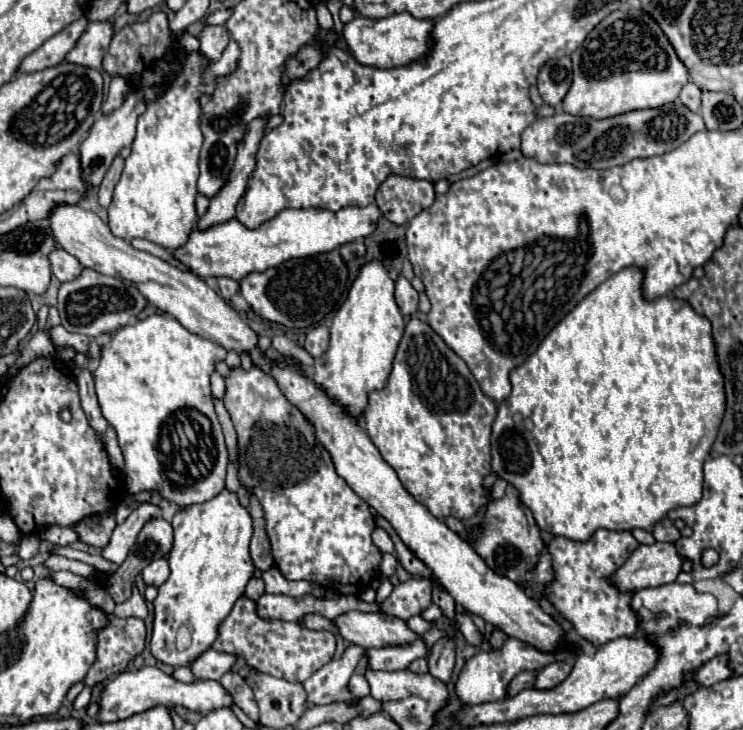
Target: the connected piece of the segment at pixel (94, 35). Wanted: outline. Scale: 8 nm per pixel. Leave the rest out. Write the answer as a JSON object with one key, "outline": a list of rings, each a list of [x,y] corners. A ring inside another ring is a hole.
{"outline":[[[90,21],[86,33],[80,37],[76,47],[66,55],[66,61],[100,69],[112,37],[114,37],[112,21]]]}

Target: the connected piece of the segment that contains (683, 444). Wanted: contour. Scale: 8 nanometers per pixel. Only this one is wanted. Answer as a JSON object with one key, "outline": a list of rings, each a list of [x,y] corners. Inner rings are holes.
{"outline":[[[624,267],[622,271],[618,271],[616,275],[612,275],[610,279],[606,279],[600,287],[596,287],[588,297],[584,297],[584,299],[576,305],[576,309],[572,309],[572,311],[548,333],[548,337],[538,345],[536,353],[532,353],[532,357],[528,357],[528,361],[524,361],[524,365],[516,367],[516,369],[510,373],[512,393],[510,393],[508,399],[504,399],[504,401],[498,405],[498,417],[496,417],[494,425],[492,425],[492,471],[498,473],[498,477],[506,479],[508,483],[512,483],[512,485],[520,491],[522,501],[530,507],[530,511],[532,511],[532,515],[534,515],[538,527],[544,529],[544,531],[548,531],[548,533],[552,533],[552,535],[564,535],[564,537],[574,539],[574,541],[588,541],[588,539],[594,535],[594,531],[600,529],[600,527],[604,527],[604,529],[614,529],[614,531],[630,531],[630,529],[640,527],[640,529],[650,531],[650,529],[654,527],[654,523],[660,521],[660,519],[664,519],[670,509],[694,505],[694,503],[702,497],[702,465],[704,465],[704,461],[708,459],[710,447],[712,447],[712,443],[714,443],[714,439],[716,439],[716,433],[718,433],[718,427],[720,427],[720,421],[722,421],[724,409],[726,409],[724,377],[720,377],[720,365],[718,365],[718,361],[716,361],[716,345],[714,345],[714,341],[712,341],[712,325],[710,325],[710,321],[708,321],[706,317],[698,315],[698,313],[696,313],[686,301],[682,301],[682,299],[668,297],[668,295],[656,297],[656,299],[652,299],[652,301],[644,299],[644,297],[642,297],[642,281],[644,281],[644,271],[642,271],[642,269],[638,269],[638,267]],[[516,413],[520,413],[520,415],[524,417],[524,421],[528,421],[532,427],[530,427],[530,429],[516,429]]]}

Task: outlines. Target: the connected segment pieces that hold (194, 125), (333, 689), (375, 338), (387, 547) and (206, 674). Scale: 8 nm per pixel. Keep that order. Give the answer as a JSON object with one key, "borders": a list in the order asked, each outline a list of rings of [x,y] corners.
{"borders":[[[[228,41],[228,45],[222,51],[222,57],[216,61],[208,61],[200,51],[194,51],[188,55],[186,65],[182,73],[172,81],[170,89],[154,103],[146,107],[146,111],[138,117],[138,131],[136,139],[132,143],[132,153],[126,159],[126,167],[122,171],[122,177],[114,189],[112,203],[108,207],[108,227],[116,237],[122,237],[126,241],[132,241],[136,237],[148,239],[156,245],[162,245],[164,249],[178,249],[188,239],[190,231],[196,223],[196,209],[194,201],[198,195],[196,181],[198,181],[198,153],[204,141],[202,129],[200,129],[200,97],[204,93],[212,95],[216,91],[216,81],[220,77],[226,77],[228,73],[234,73],[238,69],[240,59],[240,47],[236,41]]],[[[350,645],[342,653],[342,657],[332,659],[328,665],[316,671],[310,679],[306,679],[304,689],[308,693],[308,703],[314,703],[314,705],[326,705],[334,701],[356,703],[358,697],[354,697],[346,689],[346,685],[362,655],[364,655],[364,649],[360,645]]],[[[382,261],[364,263],[352,281],[344,305],[332,319],[330,347],[314,363],[314,383],[358,419],[368,403],[368,393],[386,385],[402,333],[404,319],[394,299],[394,279]]],[[[377,526],[372,533],[373,543],[383,552],[383,553],[393,553],[394,543],[391,537],[382,529]]],[[[206,649],[200,657],[196,657],[196,661],[192,661],[190,669],[192,669],[196,679],[218,681],[226,671],[230,671],[234,661],[236,661],[234,655],[220,653],[220,651],[214,651],[214,649]]]]}

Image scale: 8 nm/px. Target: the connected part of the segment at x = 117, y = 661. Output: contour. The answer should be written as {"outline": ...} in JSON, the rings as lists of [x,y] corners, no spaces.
{"outline":[[[108,615],[108,625],[98,637],[98,659],[90,667],[84,683],[96,685],[108,677],[122,673],[126,665],[144,651],[146,647],[146,625],[142,619],[118,619]]]}

